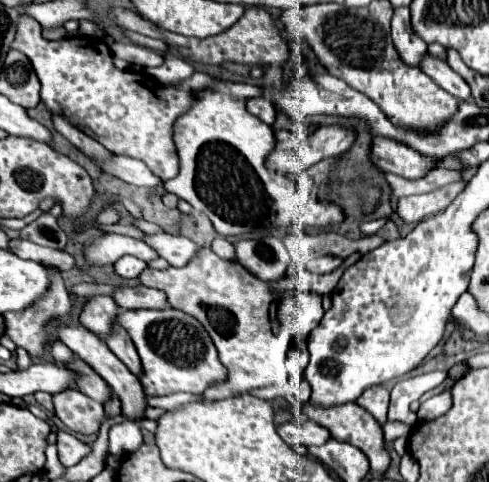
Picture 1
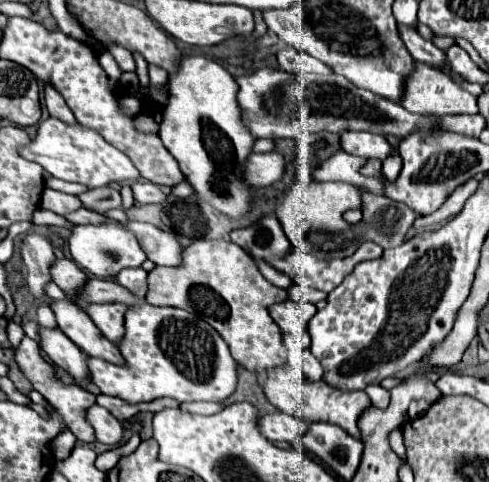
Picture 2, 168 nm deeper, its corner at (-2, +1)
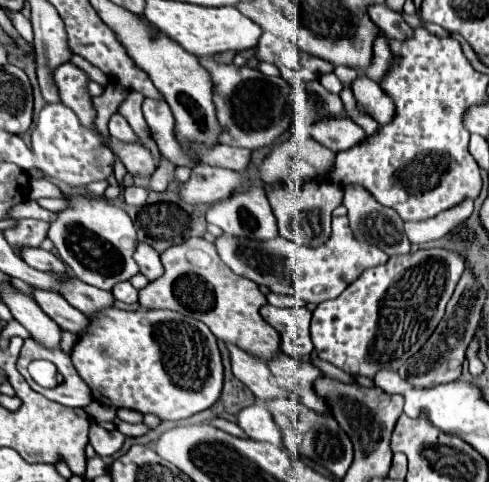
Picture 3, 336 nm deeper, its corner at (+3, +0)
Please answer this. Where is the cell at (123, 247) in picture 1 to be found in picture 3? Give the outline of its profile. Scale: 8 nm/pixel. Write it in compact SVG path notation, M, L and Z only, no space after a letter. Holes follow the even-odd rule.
M64 196L70 208L58 212L58 220L50 224L48 238L54 242L62 262L70 266L76 278L102 290L112 290L116 282L130 280L138 274L132 254L136 250L136 230L130 216L106 200L88 200L84 196Z

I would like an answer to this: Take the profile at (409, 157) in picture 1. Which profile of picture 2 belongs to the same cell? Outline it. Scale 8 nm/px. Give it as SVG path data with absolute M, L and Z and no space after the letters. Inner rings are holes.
M341 133L341 149L351 155L359 155L365 159L385 159L391 153L391 145L383 135L375 133Z

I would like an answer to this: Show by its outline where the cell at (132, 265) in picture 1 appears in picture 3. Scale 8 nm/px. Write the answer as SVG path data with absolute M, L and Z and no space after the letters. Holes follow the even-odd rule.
M128 280L118 282L118 284L114 286L112 294L114 294L116 300L126 302L126 304L136 304L136 302L138 302L138 290L136 290Z

